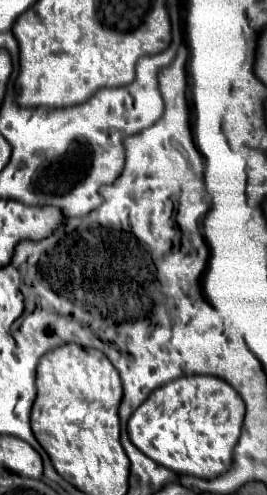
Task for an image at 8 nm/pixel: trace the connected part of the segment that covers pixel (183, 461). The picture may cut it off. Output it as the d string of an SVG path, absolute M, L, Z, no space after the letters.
M186 376L154 390L130 416L128 434L136 448L176 474L216 478L232 464L244 414L242 396L226 380L216 376Z

